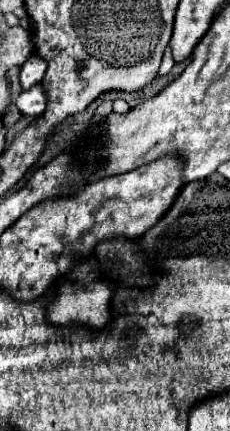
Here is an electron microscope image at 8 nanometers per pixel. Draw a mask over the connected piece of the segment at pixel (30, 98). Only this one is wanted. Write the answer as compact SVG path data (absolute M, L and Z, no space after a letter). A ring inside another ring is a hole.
M34 85L28 91L22 91L20 97L16 99L16 107L20 109L22 115L28 115L28 117L42 115L46 109L46 97L44 97L44 91L40 89L40 85Z

